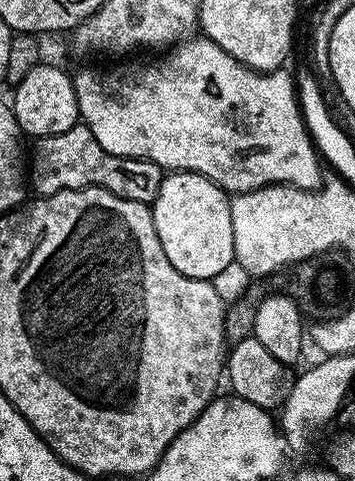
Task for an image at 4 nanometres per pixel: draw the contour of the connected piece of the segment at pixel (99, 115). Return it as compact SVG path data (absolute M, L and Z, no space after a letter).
M193 36L179 43L175 48L169 49L165 54L168 55L158 59L153 66L128 66L121 74L116 70L110 71L109 74L103 74L100 70L75 71L76 99L83 125L88 126L90 132L94 132L94 140L98 140L98 144L102 144L102 148L106 152L110 152L114 156L141 158L147 162L153 162L158 164L161 171L164 172L185 170L191 174L204 174L214 185L232 196L277 184L287 184L299 190L320 189L322 159L312 141L311 134L308 133L308 127L304 125L304 115L298 101L298 87L293 75L287 74L287 69L257 72L242 65L238 60L234 60L234 56L230 56L222 48L218 48L218 44L214 44L209 38L203 36Z

